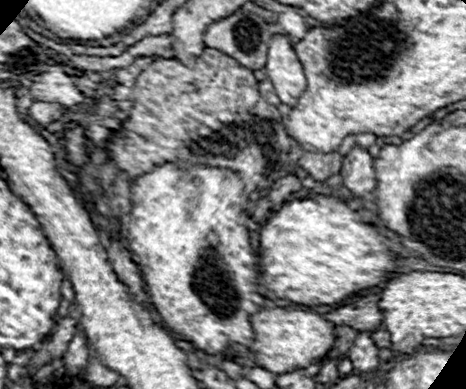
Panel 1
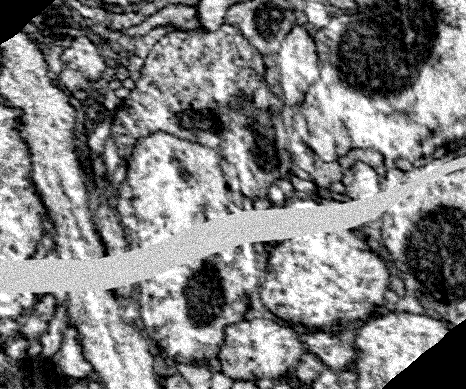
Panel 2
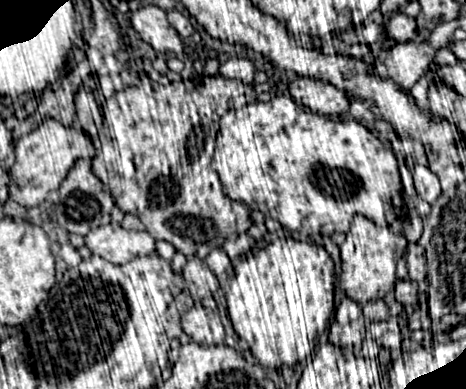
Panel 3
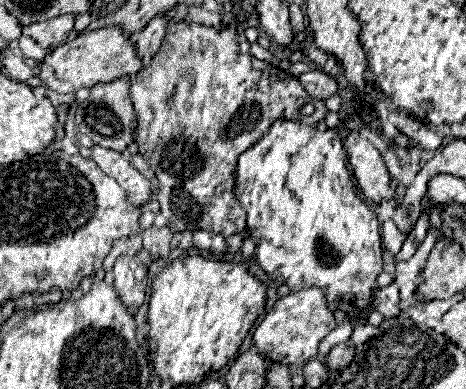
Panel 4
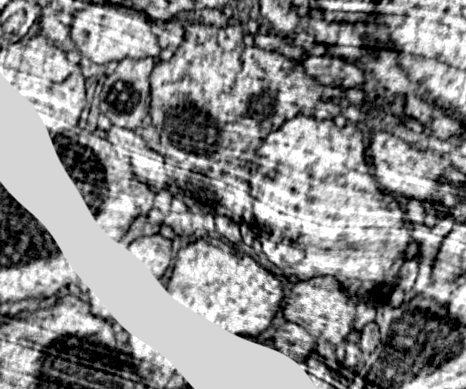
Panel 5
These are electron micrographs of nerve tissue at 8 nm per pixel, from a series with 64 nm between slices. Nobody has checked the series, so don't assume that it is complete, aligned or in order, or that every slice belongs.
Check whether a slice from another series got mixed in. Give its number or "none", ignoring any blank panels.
none

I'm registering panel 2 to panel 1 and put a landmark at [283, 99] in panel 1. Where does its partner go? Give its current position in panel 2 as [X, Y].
[287, 91]

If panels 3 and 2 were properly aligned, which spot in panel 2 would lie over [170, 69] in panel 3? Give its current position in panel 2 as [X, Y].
[120, 79]

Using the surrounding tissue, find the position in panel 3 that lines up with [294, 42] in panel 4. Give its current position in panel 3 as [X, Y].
[193, 44]

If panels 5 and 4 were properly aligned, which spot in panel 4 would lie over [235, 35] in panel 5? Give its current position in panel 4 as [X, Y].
[229, 38]

